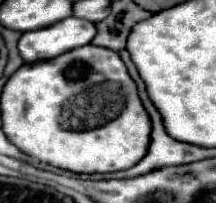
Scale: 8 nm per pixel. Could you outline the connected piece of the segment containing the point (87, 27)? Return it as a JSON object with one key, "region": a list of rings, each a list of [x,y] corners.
{"region":[[[66,18],[48,28],[24,32],[18,40],[18,50],[24,62],[50,60],[78,46],[86,46],[96,34],[96,28],[88,20]]]}

